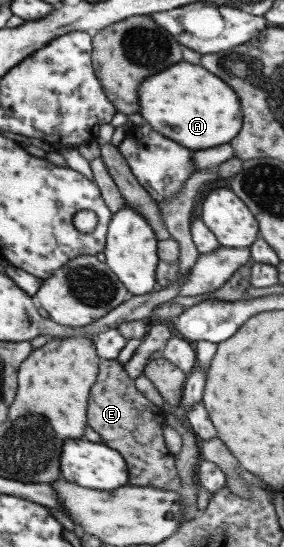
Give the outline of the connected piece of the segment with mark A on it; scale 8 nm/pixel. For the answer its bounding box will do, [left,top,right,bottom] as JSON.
[137,62,242,150]

